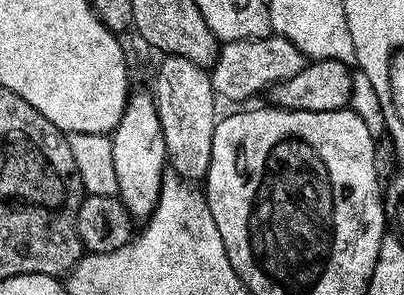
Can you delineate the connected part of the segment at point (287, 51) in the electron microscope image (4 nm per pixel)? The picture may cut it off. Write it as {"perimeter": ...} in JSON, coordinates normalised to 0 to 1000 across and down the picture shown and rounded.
{"perimeter":[[[619,125],[611,139],[559,139],[547,149],[535,210],[520,224],[525,302],[537,332],[564,342],[614,342],[644,312],[671,305],[676,288],[728,268],[757,217],[752,169],[728,159],[703,125]]]}

